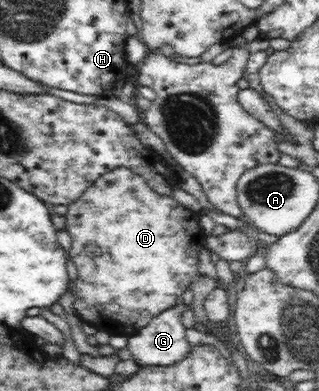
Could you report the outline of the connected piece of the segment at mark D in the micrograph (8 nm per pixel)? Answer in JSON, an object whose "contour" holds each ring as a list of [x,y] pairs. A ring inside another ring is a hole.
{"contour":[[[125,167],[98,177],[79,199],[70,203],[64,215],[71,239],[71,261],[79,273],[77,300],[74,307],[79,317],[98,330],[105,330],[111,336],[129,333],[145,327],[151,319],[183,302],[183,294],[193,281],[199,269],[199,253],[205,246],[205,233],[199,225],[200,213],[193,212],[177,202],[173,196],[161,195],[153,191],[140,175]],[[95,243],[101,247],[99,257],[87,257],[83,247]]]}

